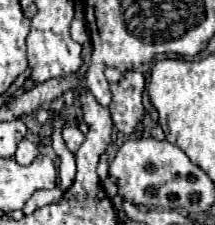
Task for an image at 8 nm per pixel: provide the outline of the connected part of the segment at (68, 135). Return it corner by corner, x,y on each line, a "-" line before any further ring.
69,125
69,127
63,129
63,139
65,139
65,145
69,147
69,151
71,151
71,153
77,153
79,145
81,145
83,139
85,139
85,133
83,133
77,125

